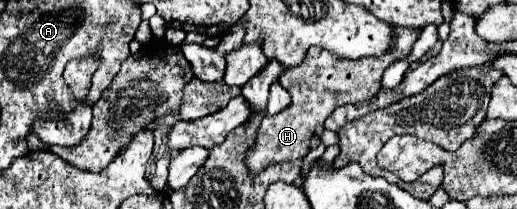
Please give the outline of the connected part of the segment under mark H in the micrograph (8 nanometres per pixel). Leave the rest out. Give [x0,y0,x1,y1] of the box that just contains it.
[245,28,421,176]

